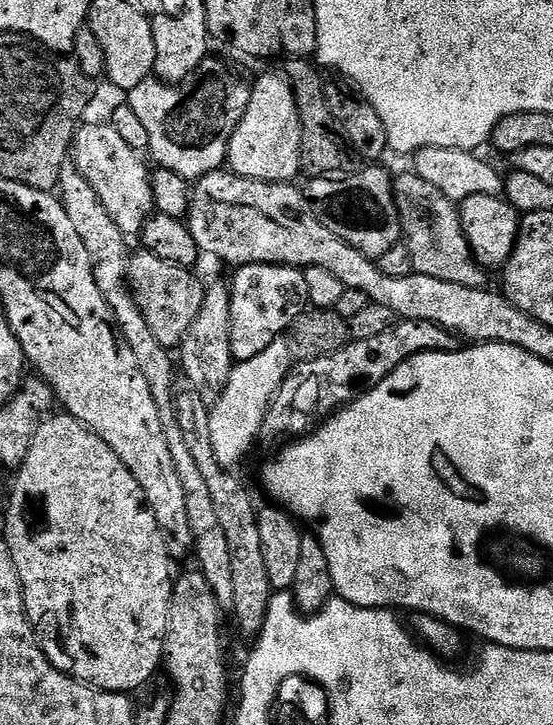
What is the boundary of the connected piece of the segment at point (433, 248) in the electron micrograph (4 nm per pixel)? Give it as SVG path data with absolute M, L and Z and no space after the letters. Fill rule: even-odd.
M408 170L393 179L392 193L398 206L403 243L407 244L414 258L414 272L442 278L442 282L454 282L454 286L483 288L489 283L489 273L474 258L470 242L466 242L459 207L446 198L442 190L430 186L430 182L417 176L415 171Z

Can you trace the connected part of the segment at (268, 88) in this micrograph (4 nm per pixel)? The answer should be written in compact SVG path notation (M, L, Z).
M268 72L252 84L250 106L238 130L228 143L227 167L238 176L251 180L265 180L271 184L295 181L301 175L302 122L292 84L283 75Z

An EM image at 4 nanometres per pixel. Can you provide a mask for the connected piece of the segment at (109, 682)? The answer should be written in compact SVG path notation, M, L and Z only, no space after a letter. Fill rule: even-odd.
M67 414L49 415L47 418L40 421L36 425L32 441L28 444L28 453L26 458L20 463L18 471L15 473L16 481L12 484L12 497L8 500L8 517L4 520L4 540L3 543L10 550L10 554L14 558L14 566L18 570L18 578L20 585L24 591L24 609L28 611L28 619L32 621L33 625L38 629L40 641L40 649L46 654L49 662L55 666L58 671L64 672L68 676L72 676L76 680L81 680L84 684L91 684L93 688L101 688L103 692L123 692L125 694L132 694L135 688L140 688L152 675L156 672L156 667L161 667L162 661L165 659L164 654L164 637L168 634L168 611L170 610L170 602L172 601L172 585L174 583L174 561L168 555L168 547L164 541L164 535L160 532L158 522L154 518L154 514L148 505L144 503L144 492L138 486L138 482L134 478L134 474L130 474L130 470L122 462L122 458L118 458L118 454L114 454L114 450L110 450L110 446L106 446L106 442L102 442L102 438L98 438L87 426L79 424L77 420Z

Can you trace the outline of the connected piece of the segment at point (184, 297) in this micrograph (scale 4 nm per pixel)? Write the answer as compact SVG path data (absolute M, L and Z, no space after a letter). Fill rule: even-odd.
M143 250L133 251L128 261L128 286L142 310L142 318L146 318L154 338L169 350L182 343L190 326L194 326L194 318L198 318L198 310L202 310L205 285L194 273L192 268L166 262Z

